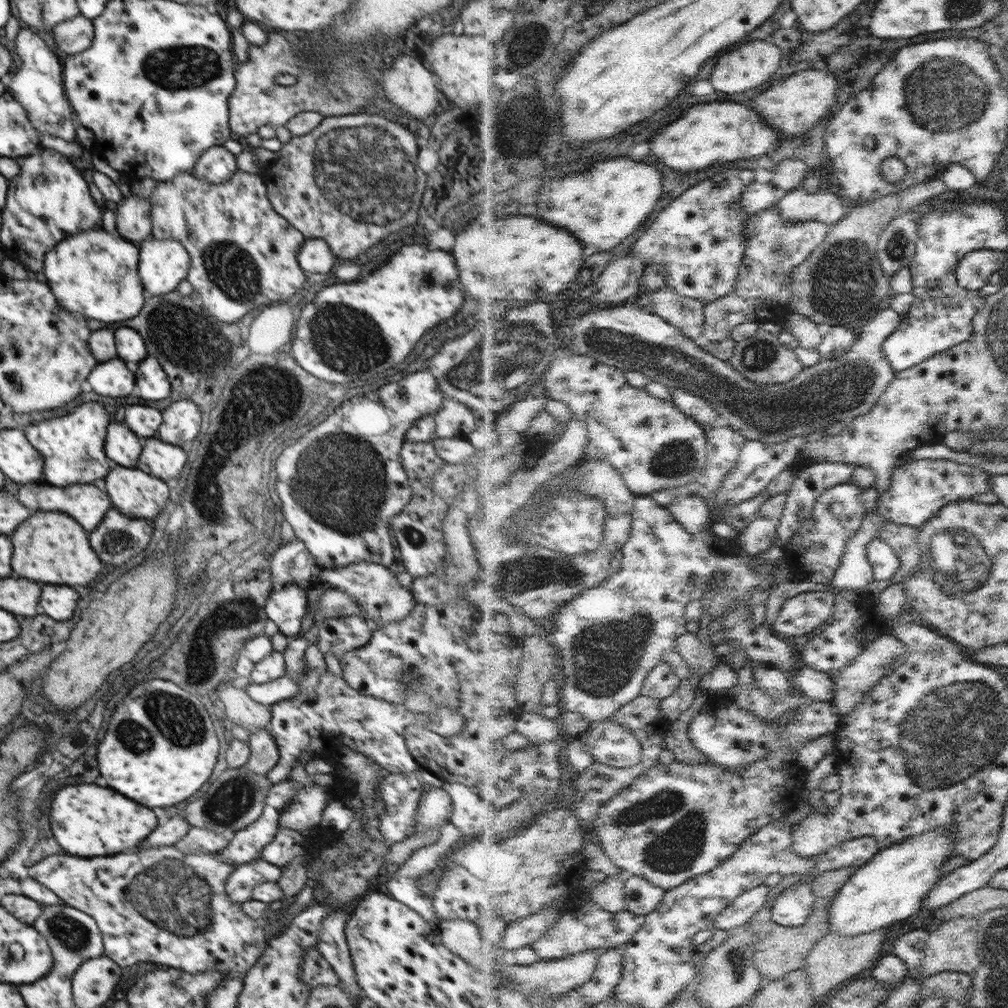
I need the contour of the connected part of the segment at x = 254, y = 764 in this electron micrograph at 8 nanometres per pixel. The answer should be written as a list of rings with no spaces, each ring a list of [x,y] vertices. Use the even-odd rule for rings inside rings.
[[[269,727],[259,728],[252,732],[249,747],[250,756],[245,766],[250,773],[267,775],[274,769],[279,759],[279,752],[273,735],[269,733]]]

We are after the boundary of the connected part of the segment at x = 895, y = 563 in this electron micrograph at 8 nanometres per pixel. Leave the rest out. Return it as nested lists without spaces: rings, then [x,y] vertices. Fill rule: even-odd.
[[[876,538],[870,543],[869,555],[875,566],[875,578],[880,581],[891,581],[901,569],[900,555],[884,538]]]

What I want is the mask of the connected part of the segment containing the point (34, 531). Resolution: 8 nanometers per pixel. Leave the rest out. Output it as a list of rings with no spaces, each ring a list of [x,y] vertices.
[[[36,512],[18,526],[12,542],[12,568],[26,580],[64,586],[88,586],[102,570],[102,562],[90,548],[84,528],[74,518],[60,512]]]

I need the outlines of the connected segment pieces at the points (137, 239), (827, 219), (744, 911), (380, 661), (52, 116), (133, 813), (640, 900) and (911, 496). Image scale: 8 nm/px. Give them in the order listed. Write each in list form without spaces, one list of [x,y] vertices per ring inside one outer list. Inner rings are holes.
[[[136,194],[124,198],[115,213],[117,232],[122,238],[140,247],[141,242],[152,236],[151,206],[149,199],[140,199]]]
[[[801,186],[796,192],[788,193],[778,205],[786,219],[798,222],[818,220],[832,227],[850,214],[842,196],[829,189],[810,194]]]
[[[763,884],[744,893],[716,919],[717,923],[714,928],[734,932],[734,930],[746,927],[766,906],[770,891],[771,886]]]
[[[480,595],[471,598],[458,597],[455,602],[440,606],[418,605],[402,621],[381,626],[373,632],[366,646],[346,652],[339,661],[343,679],[350,688],[365,696],[384,699],[392,704],[400,702],[416,713],[433,712],[437,707],[456,708],[465,720],[460,732],[443,737],[426,726],[408,725],[404,733],[405,743],[422,771],[433,773],[445,783],[462,783],[475,789],[479,781],[478,770],[486,770],[488,767],[502,770],[502,762],[508,761],[513,749],[511,741],[518,732],[517,726],[524,714],[515,683],[522,670],[524,652],[526,648],[523,636],[507,620],[504,606],[492,597]]]
[[[24,24],[17,33],[15,43],[13,54],[19,67],[17,71],[9,73],[12,79],[5,85],[6,89],[8,87],[14,91],[15,99],[26,109],[27,117],[36,130],[67,142],[76,142],[78,124],[72,120],[73,108],[66,98],[62,56],[54,51],[42,36]]]
[[[74,784],[60,788],[50,806],[50,828],[56,842],[72,856],[112,856],[124,848],[138,846],[154,828],[156,816],[150,808],[134,804],[126,796],[96,784]]]
[[[629,875],[627,877],[628,910],[648,916],[663,904],[668,891],[656,886],[645,876]]]
[[[948,459],[910,461],[894,471],[890,488],[879,495],[877,512],[888,521],[923,527],[926,521],[949,502],[966,500],[991,490],[991,475],[978,466],[958,464]]]

